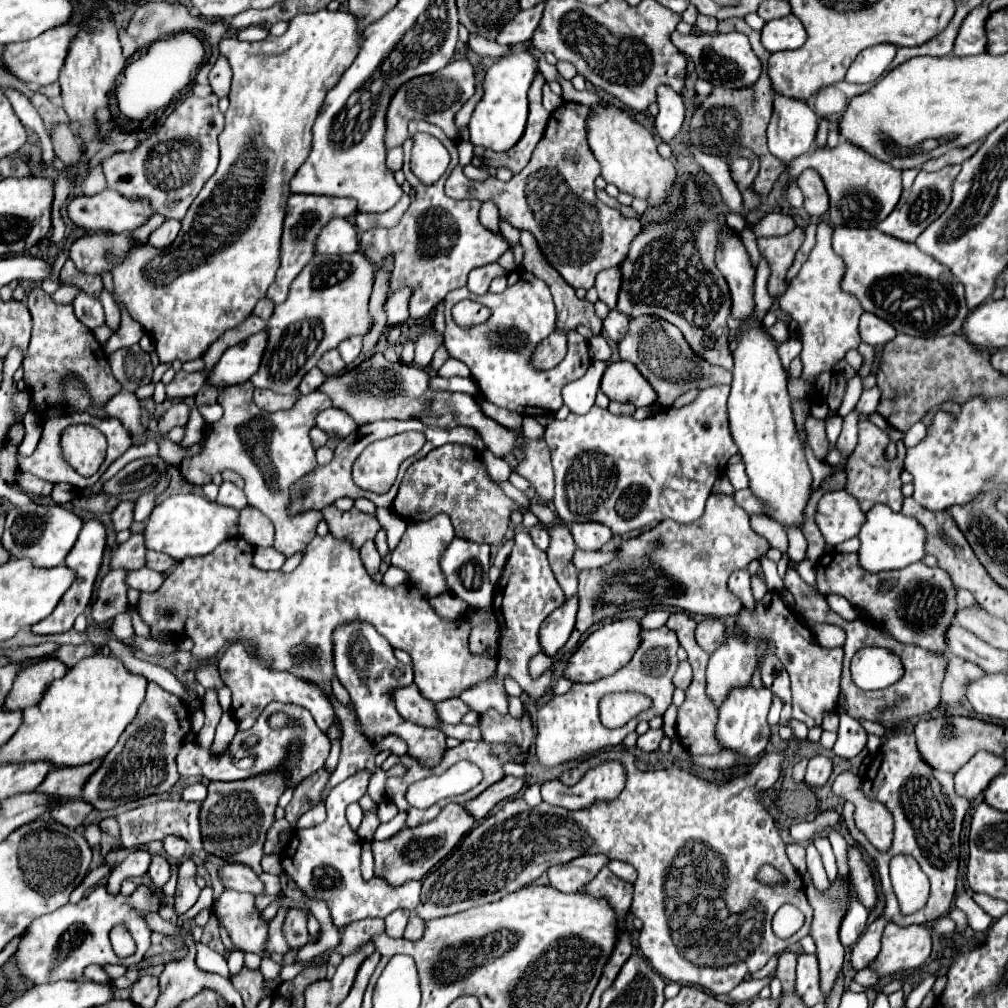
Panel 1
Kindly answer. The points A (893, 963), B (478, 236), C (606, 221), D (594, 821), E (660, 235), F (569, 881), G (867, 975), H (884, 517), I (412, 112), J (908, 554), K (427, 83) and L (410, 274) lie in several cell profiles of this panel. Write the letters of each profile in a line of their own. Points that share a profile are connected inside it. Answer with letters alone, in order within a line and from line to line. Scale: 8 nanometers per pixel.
A
B L
C
D
E
F
G
H J
I K

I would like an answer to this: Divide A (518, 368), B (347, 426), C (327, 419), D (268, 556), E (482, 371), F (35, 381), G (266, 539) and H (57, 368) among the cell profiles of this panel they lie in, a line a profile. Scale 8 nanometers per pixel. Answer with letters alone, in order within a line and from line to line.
A E
B C
D
F H
G

